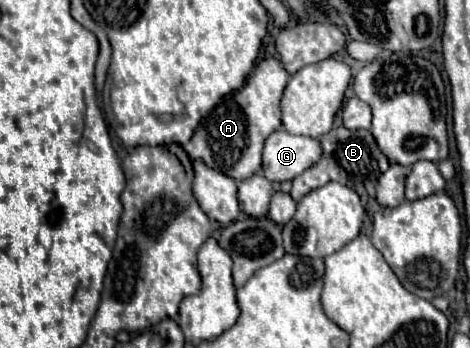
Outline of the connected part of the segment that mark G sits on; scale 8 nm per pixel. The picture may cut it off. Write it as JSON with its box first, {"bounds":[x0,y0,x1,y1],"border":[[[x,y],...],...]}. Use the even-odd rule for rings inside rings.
{"bounds":[262,129,322,181],"border":[[[278,129],[264,143],[262,173],[268,181],[292,181],[314,165],[318,157],[322,157],[322,147],[316,139]]]}

